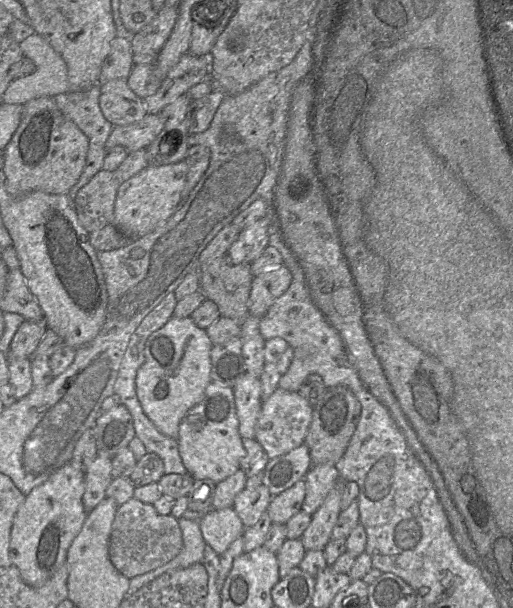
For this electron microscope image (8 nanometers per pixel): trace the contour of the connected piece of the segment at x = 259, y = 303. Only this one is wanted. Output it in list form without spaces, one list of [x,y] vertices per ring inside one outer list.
[[[283,264],[253,276],[248,303],[249,314],[264,317],[273,302],[286,292],[291,280],[291,273]]]

